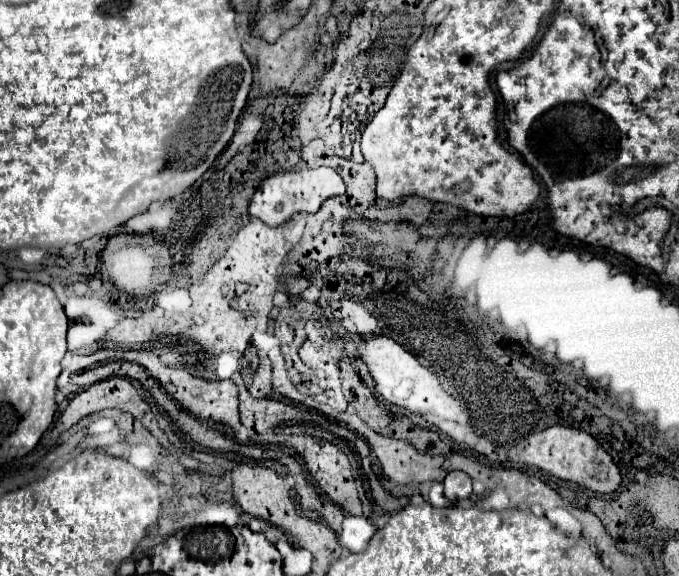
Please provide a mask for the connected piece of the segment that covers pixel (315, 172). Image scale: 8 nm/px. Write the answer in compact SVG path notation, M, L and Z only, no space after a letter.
M313 168L313 170L301 170L301 172L285 172L269 176L255 192L251 204L249 204L249 216L259 218L267 226L279 226L287 220L291 220L297 212L317 212L325 198L333 194L345 194L345 184L337 170L333 168Z

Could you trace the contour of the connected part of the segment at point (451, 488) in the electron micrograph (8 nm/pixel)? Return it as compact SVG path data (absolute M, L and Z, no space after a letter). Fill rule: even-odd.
M449 472L443 484L445 484L445 496L451 502L467 500L471 496L471 492L473 492L471 478L465 472Z

